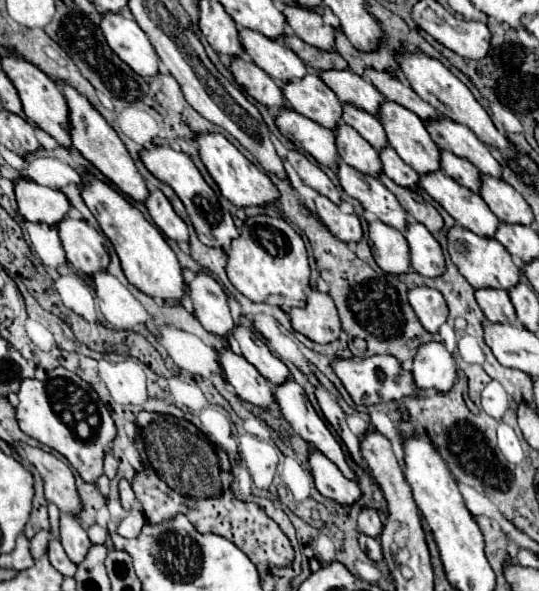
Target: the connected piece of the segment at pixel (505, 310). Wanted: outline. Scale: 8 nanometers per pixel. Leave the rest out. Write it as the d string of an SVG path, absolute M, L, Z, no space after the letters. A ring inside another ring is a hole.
M478 289L476 301L480 309L484 311L486 319L490 323L506 323L506 325L518 325L514 305L510 303L510 297L506 291L500 289Z

